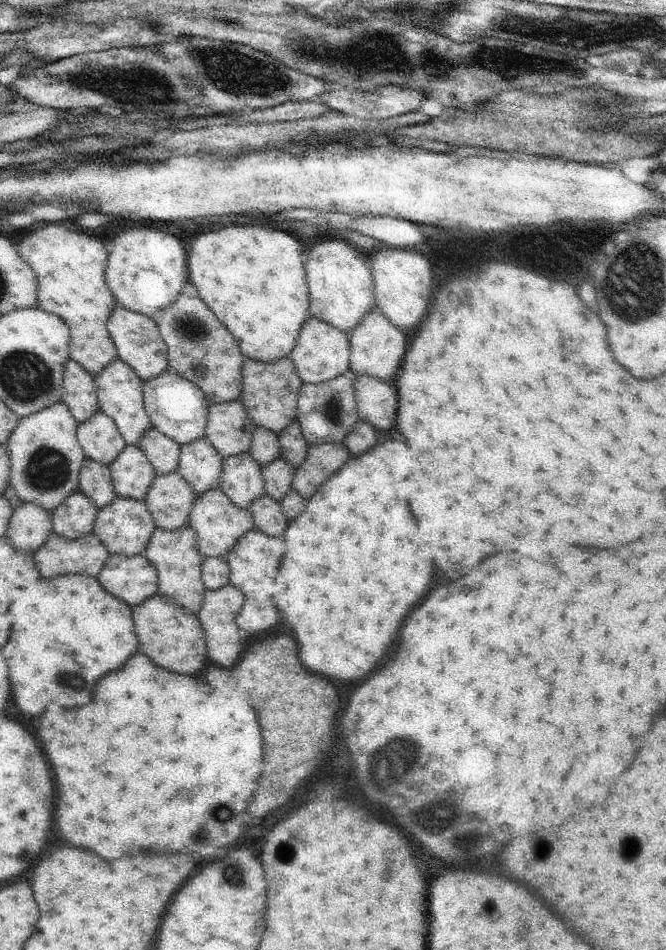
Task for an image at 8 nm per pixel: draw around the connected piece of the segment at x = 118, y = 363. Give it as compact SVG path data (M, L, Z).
M116 358L96 377L95 385L99 410L114 420L126 444L138 446L142 436L153 426L144 406L143 380L136 370L124 363L122 358Z

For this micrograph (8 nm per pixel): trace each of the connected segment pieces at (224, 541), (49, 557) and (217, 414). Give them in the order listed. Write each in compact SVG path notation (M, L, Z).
M220 487L206 490L204 494L197 494L196 500L192 502L188 522L198 536L197 543L204 559L214 556L225 558L226 554L236 546L238 538L242 538L250 528L255 528L249 508L236 506Z
M52 531L46 542L33 553L40 578L50 580L62 574L84 574L97 578L108 560L106 546L94 532L88 536L66 540Z
M240 398L209 406L204 437L210 440L223 460L249 452L255 430L256 424Z

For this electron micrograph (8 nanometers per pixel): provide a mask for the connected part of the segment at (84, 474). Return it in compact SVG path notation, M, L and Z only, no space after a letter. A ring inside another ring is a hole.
M85 458L79 474L79 490L84 492L98 509L112 504L117 494L108 466L98 464L92 458Z

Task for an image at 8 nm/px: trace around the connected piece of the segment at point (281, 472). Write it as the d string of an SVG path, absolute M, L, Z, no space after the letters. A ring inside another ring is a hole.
M282 456L274 458L274 462L270 460L270 464L262 466L261 473L268 496L280 503L282 498L290 492L296 471L297 468L290 462L286 462L286 458L282 458Z

